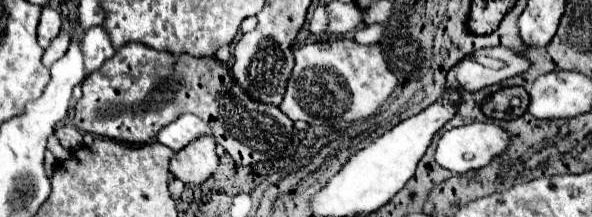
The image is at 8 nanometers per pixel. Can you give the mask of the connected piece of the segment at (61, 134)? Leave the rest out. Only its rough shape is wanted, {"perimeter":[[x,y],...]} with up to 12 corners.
{"perimeter":[[60,126],[54,136],[66,150],[80,148],[82,134],[74,126]]}

